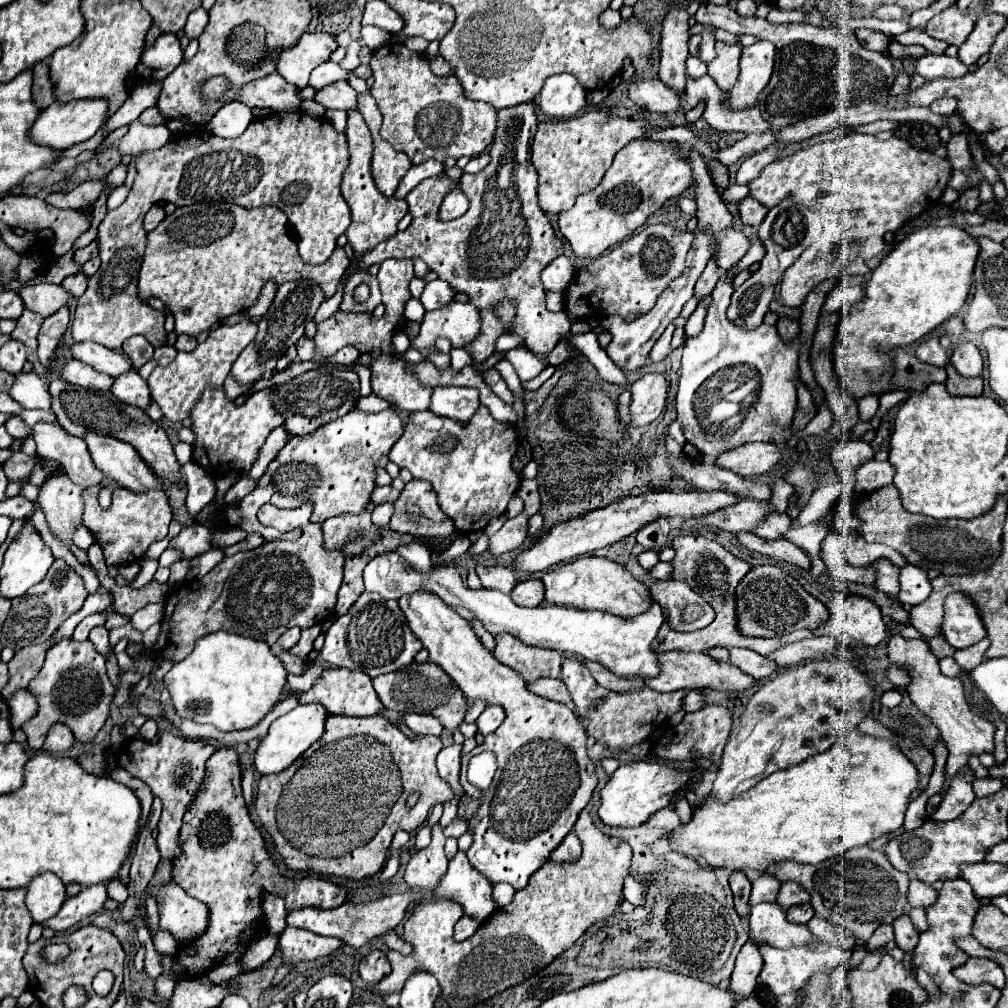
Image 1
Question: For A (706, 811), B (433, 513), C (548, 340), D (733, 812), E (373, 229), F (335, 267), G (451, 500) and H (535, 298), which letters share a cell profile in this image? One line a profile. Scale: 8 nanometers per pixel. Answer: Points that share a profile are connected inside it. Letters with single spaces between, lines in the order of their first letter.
A D
B
C H
E
F
G

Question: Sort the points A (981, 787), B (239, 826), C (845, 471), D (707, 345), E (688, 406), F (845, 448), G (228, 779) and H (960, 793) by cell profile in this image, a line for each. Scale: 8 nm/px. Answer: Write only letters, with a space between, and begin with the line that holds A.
A
B G
C F
D E
H

